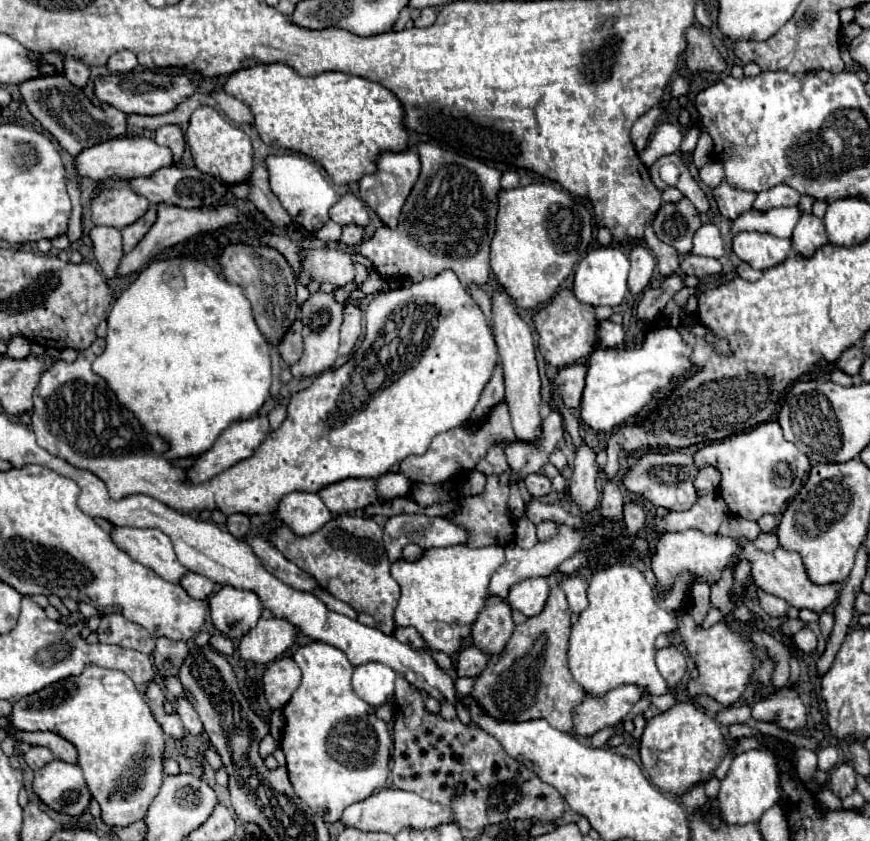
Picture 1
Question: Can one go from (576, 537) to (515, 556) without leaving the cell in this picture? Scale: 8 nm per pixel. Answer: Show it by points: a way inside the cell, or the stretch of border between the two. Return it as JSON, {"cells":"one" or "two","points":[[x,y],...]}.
{"cells":"one","points":[[523,555]]}

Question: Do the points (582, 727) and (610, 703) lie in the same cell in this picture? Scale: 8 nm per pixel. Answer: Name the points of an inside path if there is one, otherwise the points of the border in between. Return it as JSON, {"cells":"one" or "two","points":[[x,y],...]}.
{"cells":"one","points":[[606,710]]}

